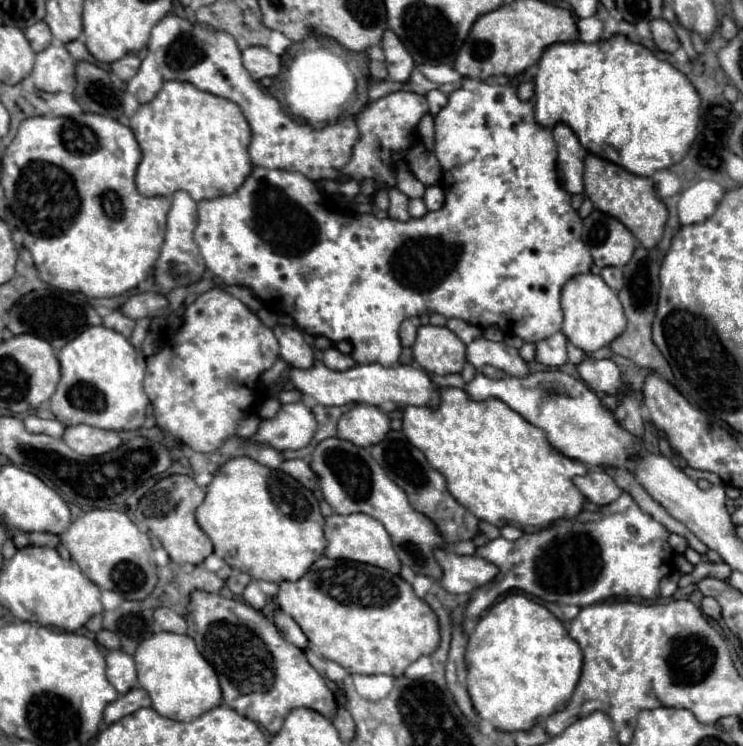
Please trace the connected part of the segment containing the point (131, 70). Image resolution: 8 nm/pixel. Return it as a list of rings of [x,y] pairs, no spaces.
[[[127,54],[127,56],[123,56],[121,60],[117,60],[117,62],[111,64],[111,72],[117,74],[123,82],[127,82],[127,80],[131,80],[131,78],[135,76],[135,72],[139,70],[139,64],[141,64],[139,56]]]

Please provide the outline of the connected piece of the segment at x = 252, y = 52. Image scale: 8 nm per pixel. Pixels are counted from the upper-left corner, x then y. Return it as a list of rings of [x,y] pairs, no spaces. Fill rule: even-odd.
[[[251,46],[243,52],[243,66],[255,80],[261,80],[265,76],[275,78],[281,70],[281,60],[263,46]]]

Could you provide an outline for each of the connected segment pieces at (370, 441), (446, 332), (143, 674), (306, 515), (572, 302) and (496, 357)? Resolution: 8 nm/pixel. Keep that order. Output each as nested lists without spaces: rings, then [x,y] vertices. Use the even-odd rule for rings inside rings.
[[[355,404],[347,410],[337,426],[337,436],[355,446],[375,446],[391,430],[391,420],[385,412],[369,404]]]
[[[421,326],[413,344],[413,358],[429,374],[455,374],[463,370],[465,344],[449,328]]]
[[[157,632],[143,640],[135,652],[139,686],[147,690],[153,708],[171,720],[193,720],[221,704],[221,688],[213,666],[199,654],[191,636]]]
[[[249,456],[231,458],[213,474],[213,480],[205,490],[205,500],[195,510],[195,518],[201,530],[211,538],[215,554],[231,568],[237,568],[255,580],[299,580],[327,548],[327,540],[323,536],[325,518],[319,512],[319,502],[313,492],[289,474],[267,468]]]
[[[599,274],[573,276],[561,290],[561,308],[565,314],[561,332],[573,346],[589,354],[611,344],[627,328],[627,318],[623,314],[623,306],[619,306],[617,292],[611,290]]]
[[[477,338],[467,346],[467,362],[473,364],[477,370],[485,364],[491,364],[517,378],[523,378],[523,374],[531,374],[527,362],[523,362],[517,348],[511,348],[505,342],[491,342],[485,338]]]

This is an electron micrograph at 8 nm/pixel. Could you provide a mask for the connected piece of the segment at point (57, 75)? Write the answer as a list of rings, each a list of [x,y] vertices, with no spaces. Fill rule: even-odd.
[[[51,44],[37,54],[31,80],[37,90],[43,92],[67,92],[75,90],[75,66],[69,50],[63,44]]]

